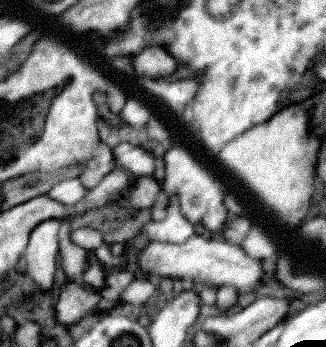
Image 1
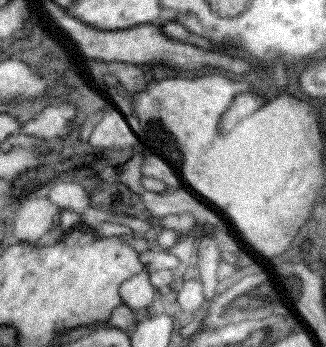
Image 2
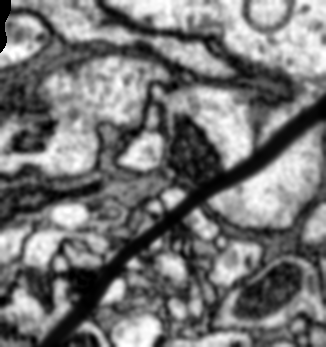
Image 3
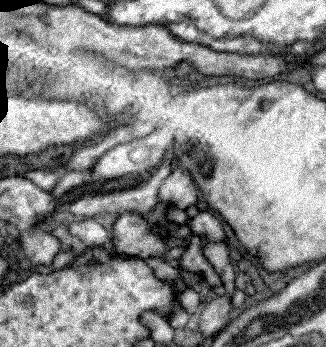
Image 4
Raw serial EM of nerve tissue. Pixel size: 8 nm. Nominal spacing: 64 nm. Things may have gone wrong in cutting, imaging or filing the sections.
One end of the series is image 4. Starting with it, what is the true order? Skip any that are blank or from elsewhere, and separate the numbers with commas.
4, 2, 3, 1

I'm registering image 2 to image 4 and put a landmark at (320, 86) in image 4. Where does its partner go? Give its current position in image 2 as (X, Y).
(301, 90)

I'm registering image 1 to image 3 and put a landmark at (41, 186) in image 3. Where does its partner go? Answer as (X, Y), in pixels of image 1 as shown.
(39, 171)

